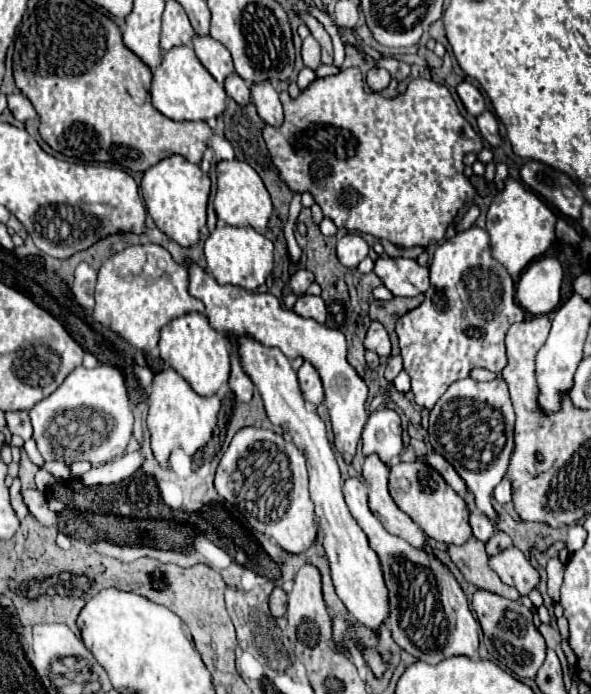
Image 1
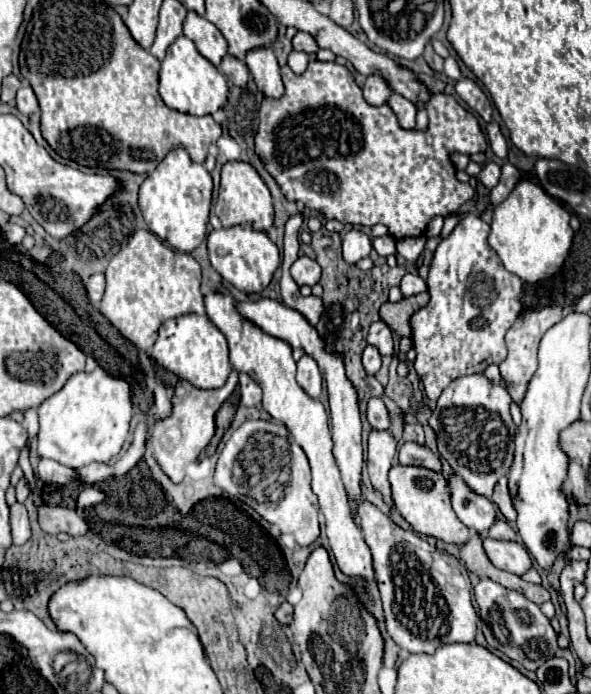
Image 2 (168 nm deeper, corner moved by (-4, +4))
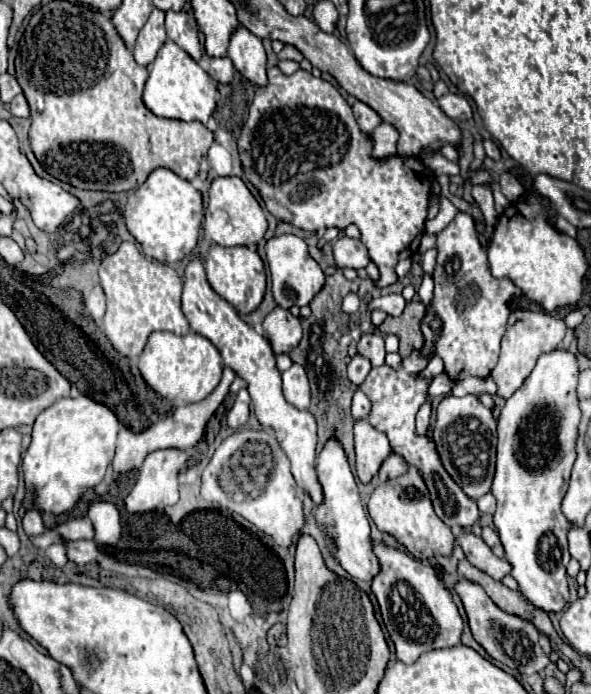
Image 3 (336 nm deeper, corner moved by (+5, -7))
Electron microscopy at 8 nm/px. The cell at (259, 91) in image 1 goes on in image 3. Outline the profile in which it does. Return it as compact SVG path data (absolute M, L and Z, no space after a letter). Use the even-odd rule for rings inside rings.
M239 26L233 32L227 56L233 60L237 72L241 72L253 86L267 84L267 56L263 44L247 28Z

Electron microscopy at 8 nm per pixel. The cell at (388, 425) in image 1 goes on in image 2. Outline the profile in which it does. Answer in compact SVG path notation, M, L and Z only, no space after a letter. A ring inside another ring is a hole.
M370 397L368 401L368 421L374 429L390 429L390 419L388 419L388 409L380 397Z

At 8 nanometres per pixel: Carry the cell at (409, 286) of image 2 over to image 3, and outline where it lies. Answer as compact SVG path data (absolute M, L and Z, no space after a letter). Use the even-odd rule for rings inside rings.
M387 294L387 296L379 296L373 300L373 310L379 308L383 312L387 312L389 316L401 316L403 308L405 308L407 300L401 294Z

